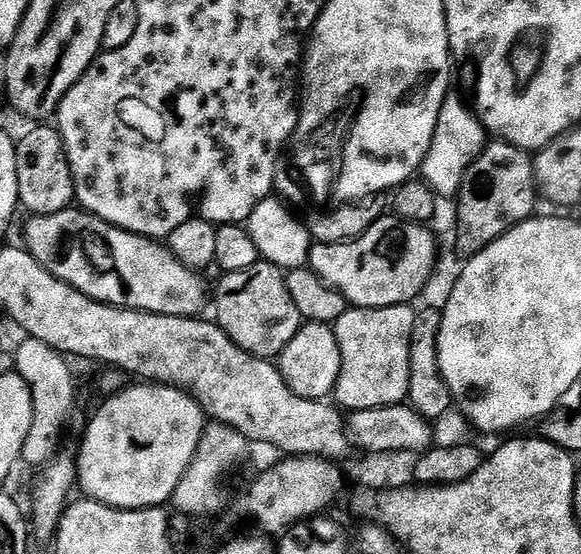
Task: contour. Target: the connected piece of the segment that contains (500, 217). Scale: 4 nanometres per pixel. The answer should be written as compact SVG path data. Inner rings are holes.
M499 139L489 140L478 159L470 163L466 175L462 175L460 189L454 198L456 249L461 253L461 258L478 255L513 227L529 220L537 212L536 201L538 190L533 158L510 143Z

